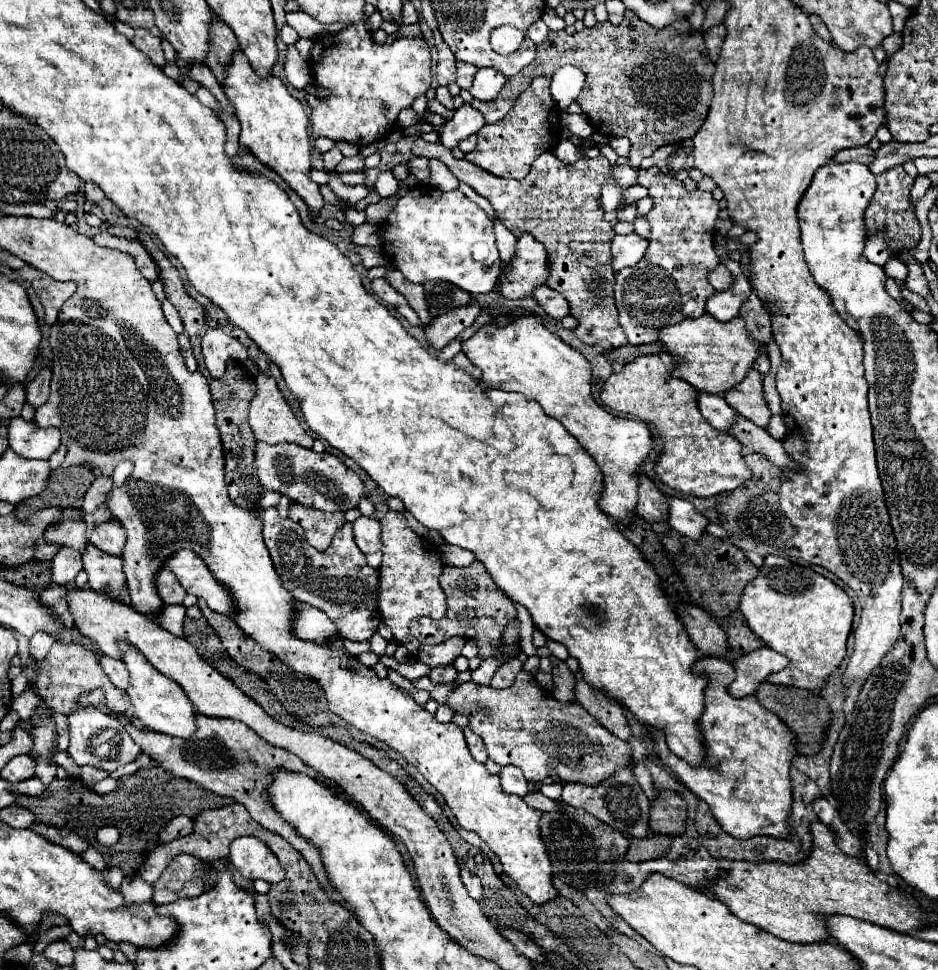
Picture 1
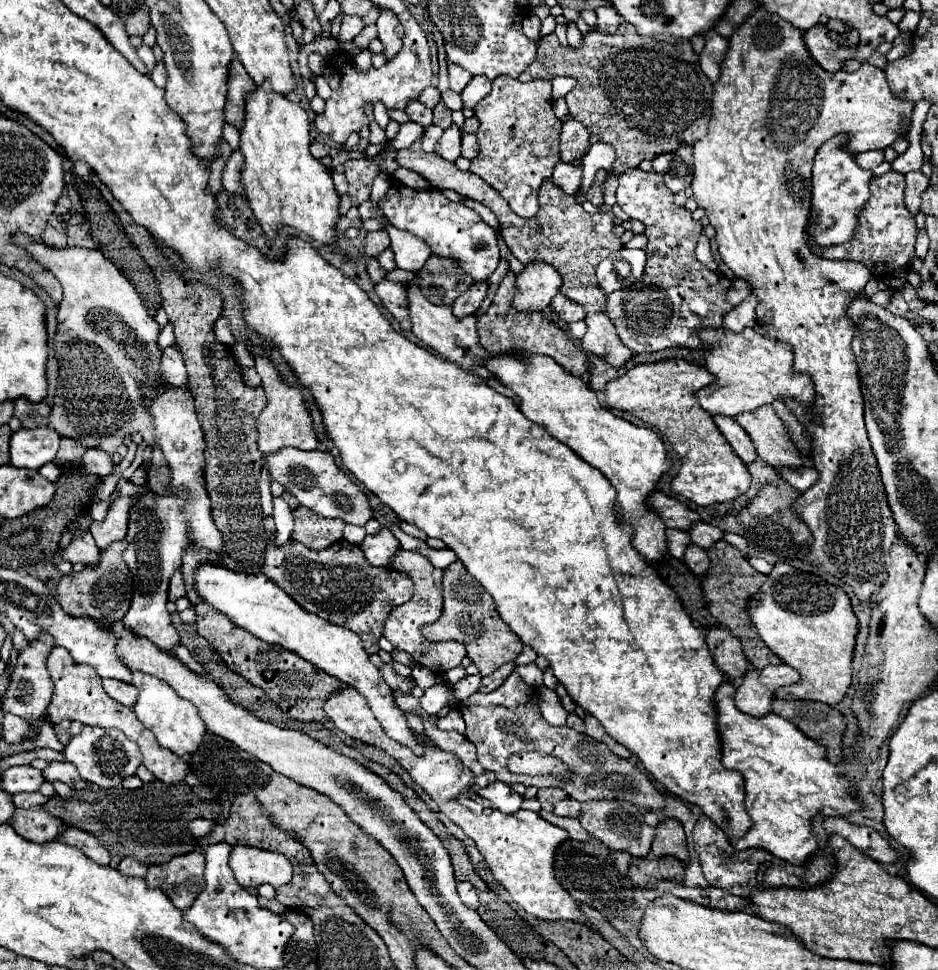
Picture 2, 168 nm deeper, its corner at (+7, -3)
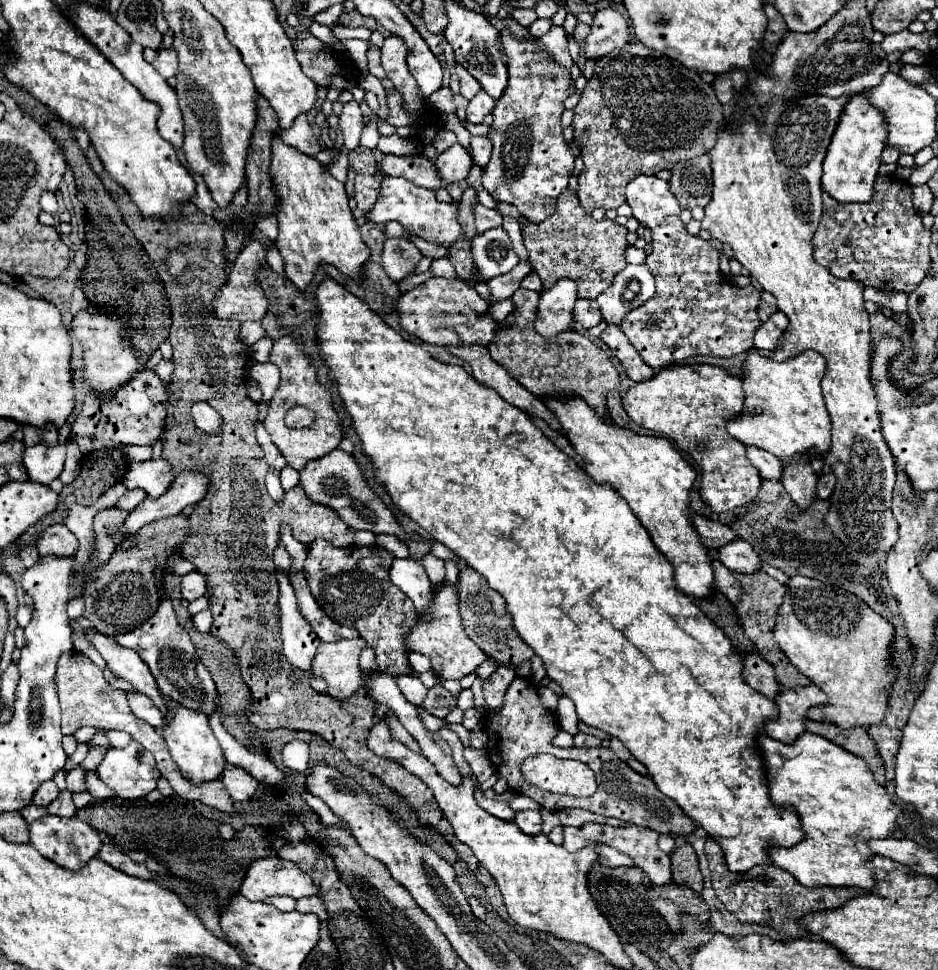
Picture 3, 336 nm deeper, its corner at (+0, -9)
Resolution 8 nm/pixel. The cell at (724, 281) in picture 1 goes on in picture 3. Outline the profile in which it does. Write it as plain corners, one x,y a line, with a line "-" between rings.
762,292
762,300
760,300
760,308
758,308
758,316
762,322
766,322
774,312
778,312
776,308
776,298
768,292

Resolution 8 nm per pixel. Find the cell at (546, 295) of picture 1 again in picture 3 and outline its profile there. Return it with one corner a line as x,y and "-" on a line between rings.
578,300
574,308
574,320
580,322
584,328
594,328
602,322
600,306
596,300

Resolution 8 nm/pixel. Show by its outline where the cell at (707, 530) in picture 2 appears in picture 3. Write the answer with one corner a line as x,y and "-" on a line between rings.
734,540
718,550
720,562
738,574
754,574
760,570
762,560
754,548
744,540

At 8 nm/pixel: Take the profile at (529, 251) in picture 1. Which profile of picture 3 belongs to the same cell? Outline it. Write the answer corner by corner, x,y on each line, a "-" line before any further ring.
560,280
546,292
540,292
540,308
536,316
536,332
552,338
564,330
572,328
572,310
578,300
576,282

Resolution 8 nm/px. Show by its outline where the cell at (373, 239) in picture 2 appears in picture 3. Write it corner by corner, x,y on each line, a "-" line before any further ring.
388,238
384,242
382,264
388,276
396,282
404,280
406,276
414,274
414,268
422,260
420,250
406,238

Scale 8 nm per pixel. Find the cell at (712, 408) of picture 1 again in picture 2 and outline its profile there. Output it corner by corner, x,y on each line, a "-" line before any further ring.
713,416
713,422
717,424
721,434
727,438
731,448
737,452
737,456
743,462
749,464
749,462
753,462
757,458
757,452
755,452
755,446
751,442
749,434
735,420
729,420
729,416

